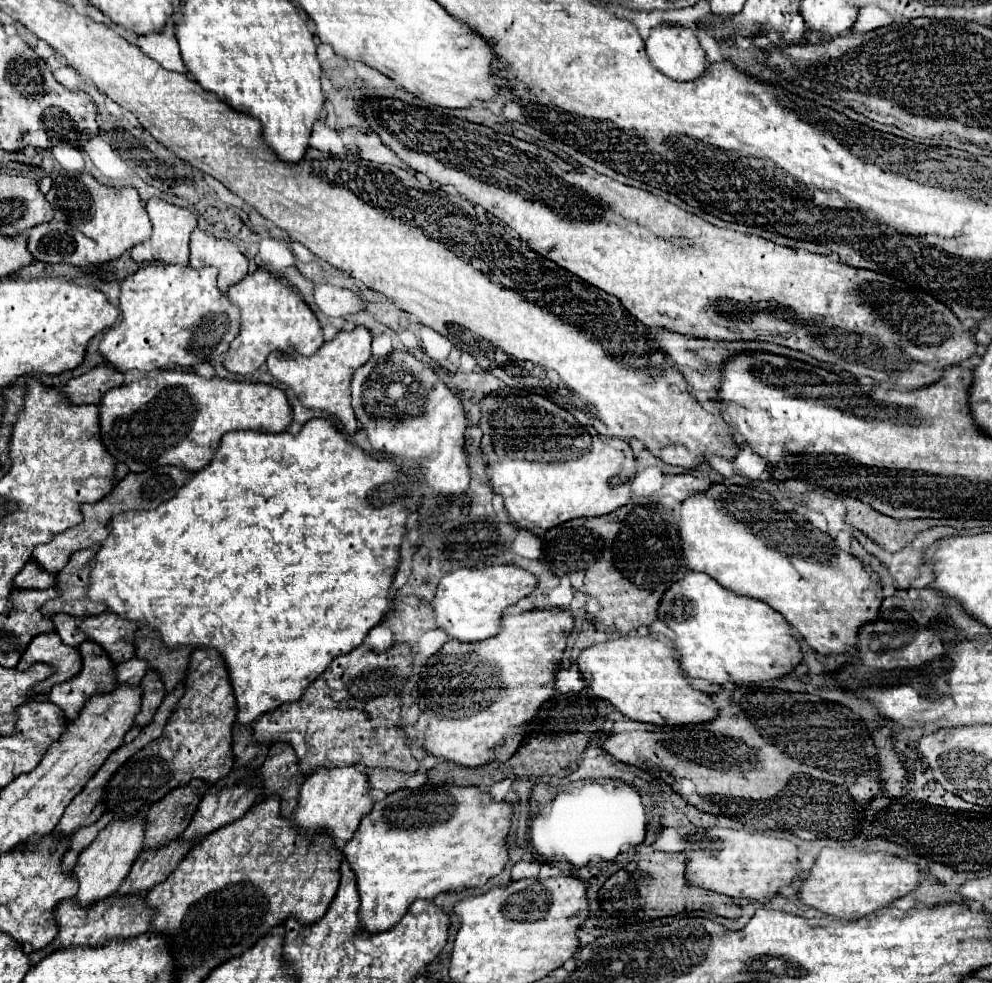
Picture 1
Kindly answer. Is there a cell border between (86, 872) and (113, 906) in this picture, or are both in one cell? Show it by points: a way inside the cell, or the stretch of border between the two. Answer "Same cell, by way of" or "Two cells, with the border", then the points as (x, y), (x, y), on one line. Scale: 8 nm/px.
Two cells, with the border (74, 899), (75, 903), (78, 903), (80, 907), (86, 908), (115, 894)

